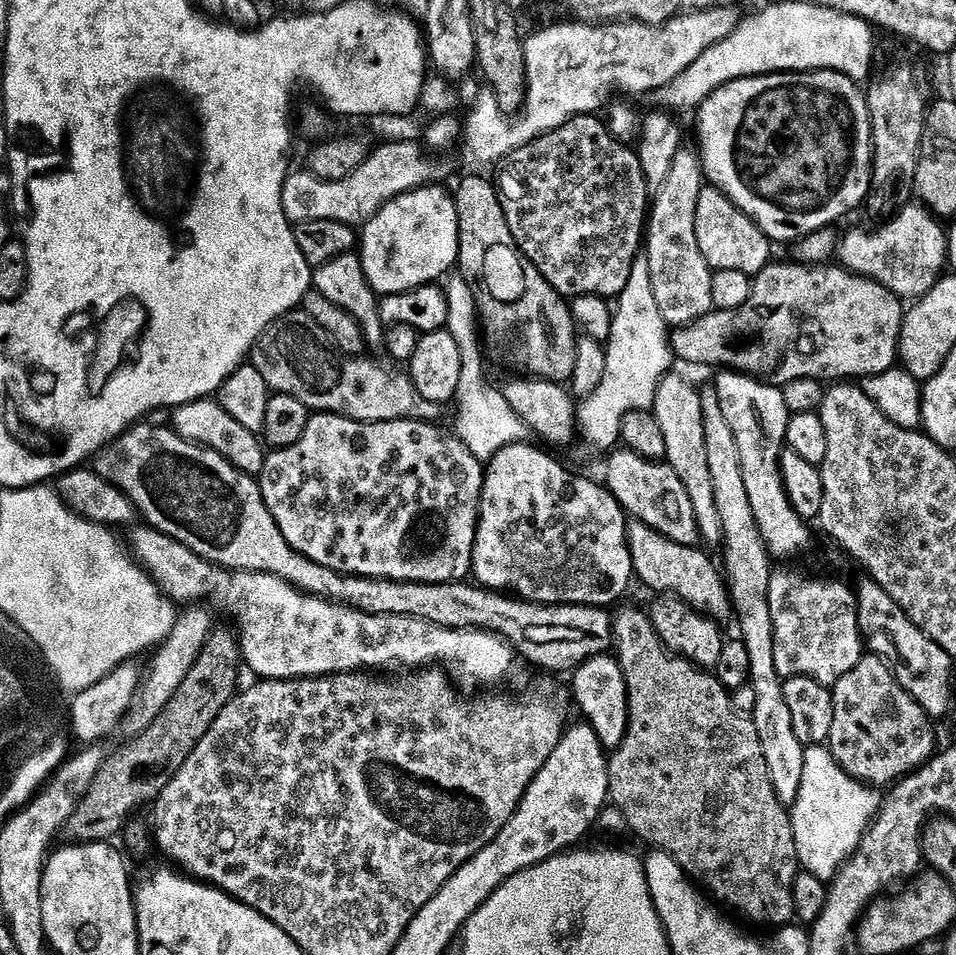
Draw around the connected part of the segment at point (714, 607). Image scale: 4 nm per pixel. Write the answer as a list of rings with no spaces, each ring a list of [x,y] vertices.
[[[633,519],[628,526],[628,549],[632,559],[632,571],[637,581],[641,580],[648,588],[653,588],[653,593],[676,596],[679,600],[685,600],[694,610],[701,612],[717,622],[733,615],[732,598],[728,595],[728,585],[722,575],[721,569],[703,552],[700,546],[682,546],[670,538],[666,538],[658,530],[646,526],[641,520]]]

